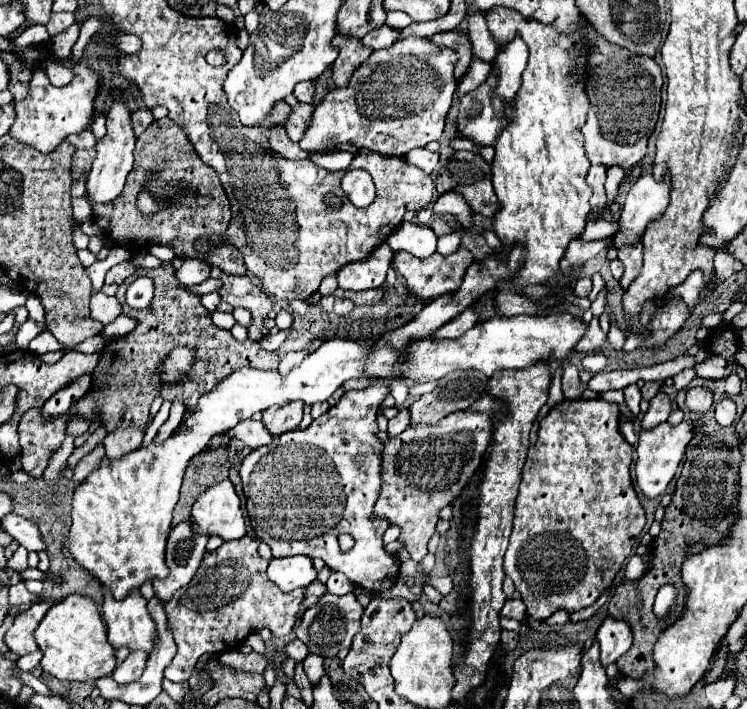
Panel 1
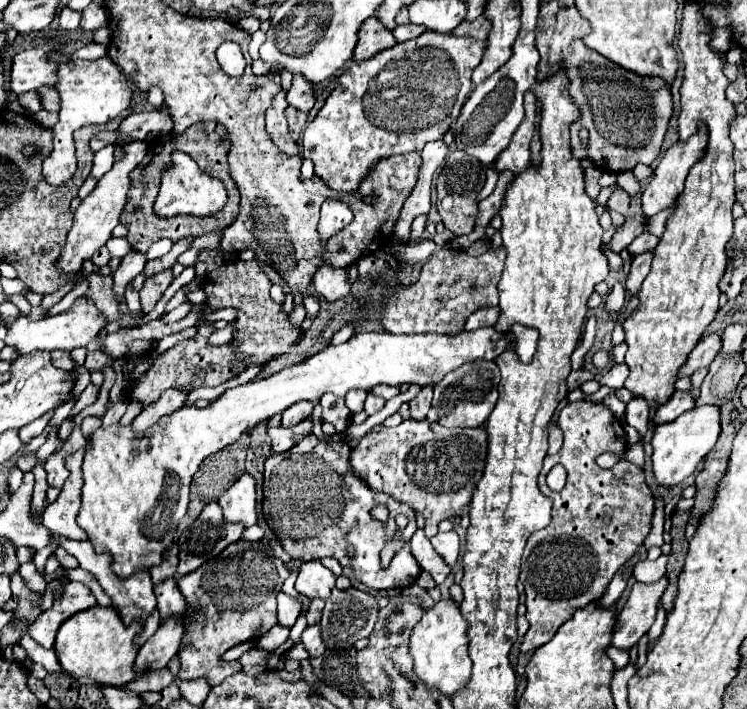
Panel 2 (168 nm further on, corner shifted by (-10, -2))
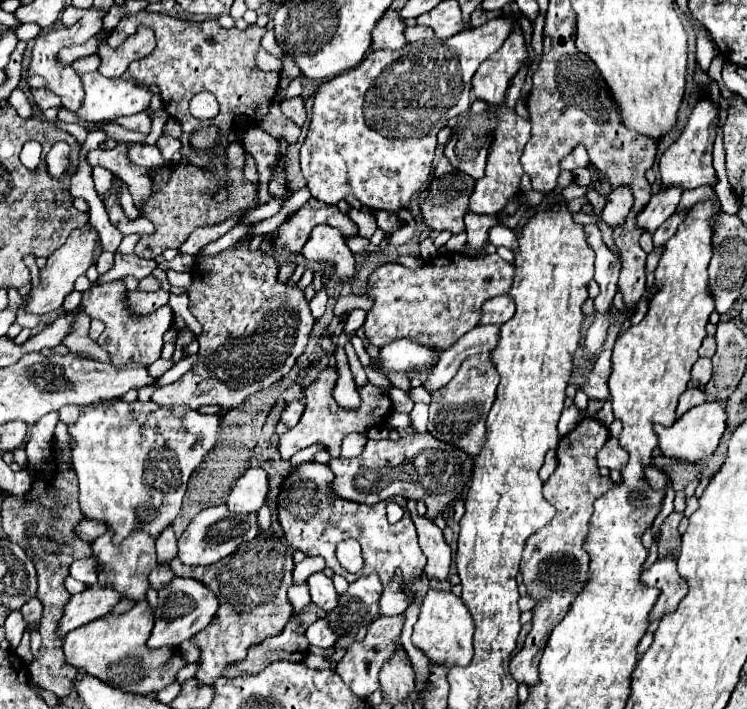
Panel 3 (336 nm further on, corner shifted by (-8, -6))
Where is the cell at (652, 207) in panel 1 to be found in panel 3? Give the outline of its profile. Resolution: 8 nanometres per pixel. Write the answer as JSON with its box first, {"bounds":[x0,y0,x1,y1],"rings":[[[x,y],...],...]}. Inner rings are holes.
{"bounds":[658,99,718,191],"rings":[[[700,99],[696,103],[682,135],[660,157],[658,167],[660,167],[662,187],[684,187],[684,191],[686,191],[686,189],[696,189],[700,185],[716,183],[714,181],[716,173],[712,167],[712,143],[716,139],[716,127],[718,127],[716,115],[718,115],[718,111],[716,111],[716,105],[712,99]]]}

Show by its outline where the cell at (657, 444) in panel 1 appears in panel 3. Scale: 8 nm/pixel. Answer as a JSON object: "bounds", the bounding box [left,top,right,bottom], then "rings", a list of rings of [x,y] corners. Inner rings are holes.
{"bounds":[658,401,726,463],"rings":[[[708,401],[708,403],[702,403],[698,407],[692,407],[690,411],[684,413],[684,417],[676,419],[672,427],[666,427],[666,429],[660,429],[658,437],[660,437],[660,451],[666,459],[680,459],[680,463],[698,463],[706,457],[710,457],[718,443],[720,443],[720,437],[726,429],[726,413],[724,413],[724,407],[716,401]]]}

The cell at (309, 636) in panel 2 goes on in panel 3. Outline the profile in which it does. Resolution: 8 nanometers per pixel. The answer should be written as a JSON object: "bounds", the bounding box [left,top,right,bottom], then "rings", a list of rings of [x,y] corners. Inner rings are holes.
{"bounds":[306,619,338,649],"rings":[[[318,619],[316,623],[312,623],[312,625],[308,627],[306,639],[308,639],[308,643],[314,645],[314,647],[324,647],[324,649],[328,649],[328,647],[332,647],[332,645],[336,643],[338,635],[328,627],[328,621],[326,621],[326,619]]]}

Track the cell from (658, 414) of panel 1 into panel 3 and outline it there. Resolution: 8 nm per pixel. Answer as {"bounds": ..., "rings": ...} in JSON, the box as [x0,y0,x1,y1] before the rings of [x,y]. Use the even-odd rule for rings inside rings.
{"bounds":[676,389,706,419],"rings":[[[688,389],[680,395],[680,401],[678,401],[678,409],[676,409],[676,419],[680,419],[688,409],[696,407],[696,405],[702,405],[706,401],[706,395],[700,391],[700,389]]]}

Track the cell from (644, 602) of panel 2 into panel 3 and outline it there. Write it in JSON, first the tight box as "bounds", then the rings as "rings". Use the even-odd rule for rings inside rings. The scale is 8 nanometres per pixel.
{"bounds":[640,559,688,621],"rings":[[[658,559],[648,571],[642,573],[640,581],[648,587],[660,589],[660,595],[648,615],[648,621],[660,621],[664,615],[676,611],[678,603],[684,599],[688,585],[676,571],[676,559]]]}

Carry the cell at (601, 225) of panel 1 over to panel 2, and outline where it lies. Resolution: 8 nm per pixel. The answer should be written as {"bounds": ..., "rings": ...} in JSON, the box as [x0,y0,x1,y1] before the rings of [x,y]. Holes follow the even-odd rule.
{"bounds":[650,205,676,237],"rings":[[[672,205],[672,207],[668,207],[668,209],[664,209],[664,211],[660,211],[658,215],[654,215],[652,219],[650,219],[650,233],[652,235],[656,235],[656,237],[660,237],[662,233],[664,233],[664,227],[666,227],[666,221],[668,221],[668,217],[674,213],[674,207],[676,205]]]}

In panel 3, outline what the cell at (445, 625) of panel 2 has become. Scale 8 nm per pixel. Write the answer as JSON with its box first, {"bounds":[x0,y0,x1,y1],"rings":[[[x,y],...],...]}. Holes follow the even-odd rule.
{"bounds":[412,589,474,667],"rings":[[[430,589],[424,597],[420,617],[414,625],[412,643],[428,657],[430,663],[440,663],[442,667],[466,667],[472,661],[472,635],[474,635],[474,621],[466,605],[460,597],[450,591],[434,591]]]}

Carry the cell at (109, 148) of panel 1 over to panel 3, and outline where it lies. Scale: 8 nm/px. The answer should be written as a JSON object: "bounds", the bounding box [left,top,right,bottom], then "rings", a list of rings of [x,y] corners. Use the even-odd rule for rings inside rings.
{"bounds":[24,223,100,315],"rings":[[[86,223],[84,227],[72,231],[72,235],[68,237],[68,241],[48,257],[46,267],[40,271],[40,287],[30,291],[30,295],[24,299],[24,307],[28,313],[36,313],[36,315],[44,315],[50,311],[56,311],[62,307],[62,301],[68,293],[74,291],[74,281],[86,273],[86,269],[94,263],[94,251],[100,243],[98,231]]]}

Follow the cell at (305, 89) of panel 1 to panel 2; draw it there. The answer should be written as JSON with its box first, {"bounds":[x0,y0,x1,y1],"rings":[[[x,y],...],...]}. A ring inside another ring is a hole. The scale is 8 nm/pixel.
{"bounds":[288,75,314,111],"rings":[[[294,75],[292,79],[292,87],[288,91],[288,105],[298,109],[298,111],[310,111],[314,107],[314,93],[310,83],[302,77],[302,75]]]}

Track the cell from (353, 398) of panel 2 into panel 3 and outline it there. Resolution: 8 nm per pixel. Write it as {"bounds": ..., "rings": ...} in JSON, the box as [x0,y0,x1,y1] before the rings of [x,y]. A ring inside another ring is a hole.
{"bounds":[332,346,360,409],"rings":[[[338,346],[335,358],[338,368],[338,381],[336,381],[336,387],[332,391],[332,397],[344,409],[358,409],[360,407],[360,395],[358,395],[356,383],[352,379],[352,373],[350,373],[350,366],[344,348]]]}

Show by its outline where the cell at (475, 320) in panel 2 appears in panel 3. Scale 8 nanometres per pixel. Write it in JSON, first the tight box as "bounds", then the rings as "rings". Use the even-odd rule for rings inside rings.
{"bounds":[480,295,514,325],"rings":[[[508,295],[494,297],[482,305],[482,317],[480,323],[492,323],[492,325],[502,325],[514,315],[514,301]]]}

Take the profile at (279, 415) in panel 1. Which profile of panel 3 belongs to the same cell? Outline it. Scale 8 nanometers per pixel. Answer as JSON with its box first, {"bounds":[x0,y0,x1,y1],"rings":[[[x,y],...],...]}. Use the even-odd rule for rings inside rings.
{"bounds":[282,401,304,427],"rings":[[[292,401],[292,403],[286,405],[286,409],[282,413],[282,423],[286,427],[294,427],[302,413],[304,413],[304,401]]]}

